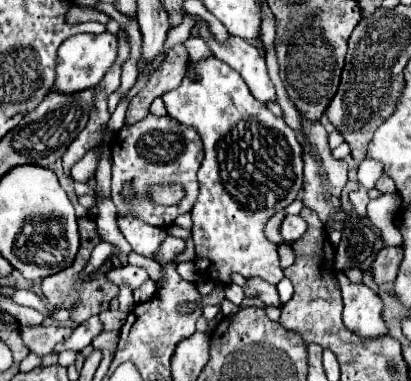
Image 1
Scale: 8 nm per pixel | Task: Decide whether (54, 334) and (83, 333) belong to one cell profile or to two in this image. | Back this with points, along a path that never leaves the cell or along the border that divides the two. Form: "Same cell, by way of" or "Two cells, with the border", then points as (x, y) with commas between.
Two cells, with the border (51, 352), (59, 343), (64, 343), (64, 340), (67, 340), (72, 335), (73, 329)

